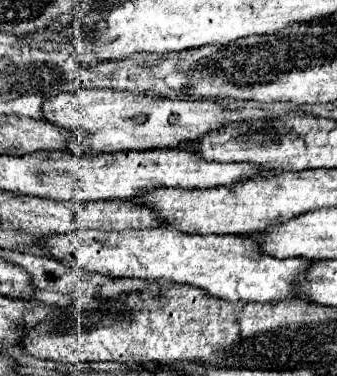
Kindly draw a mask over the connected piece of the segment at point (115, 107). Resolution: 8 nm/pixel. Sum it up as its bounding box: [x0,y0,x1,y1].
[41,90,227,154]

